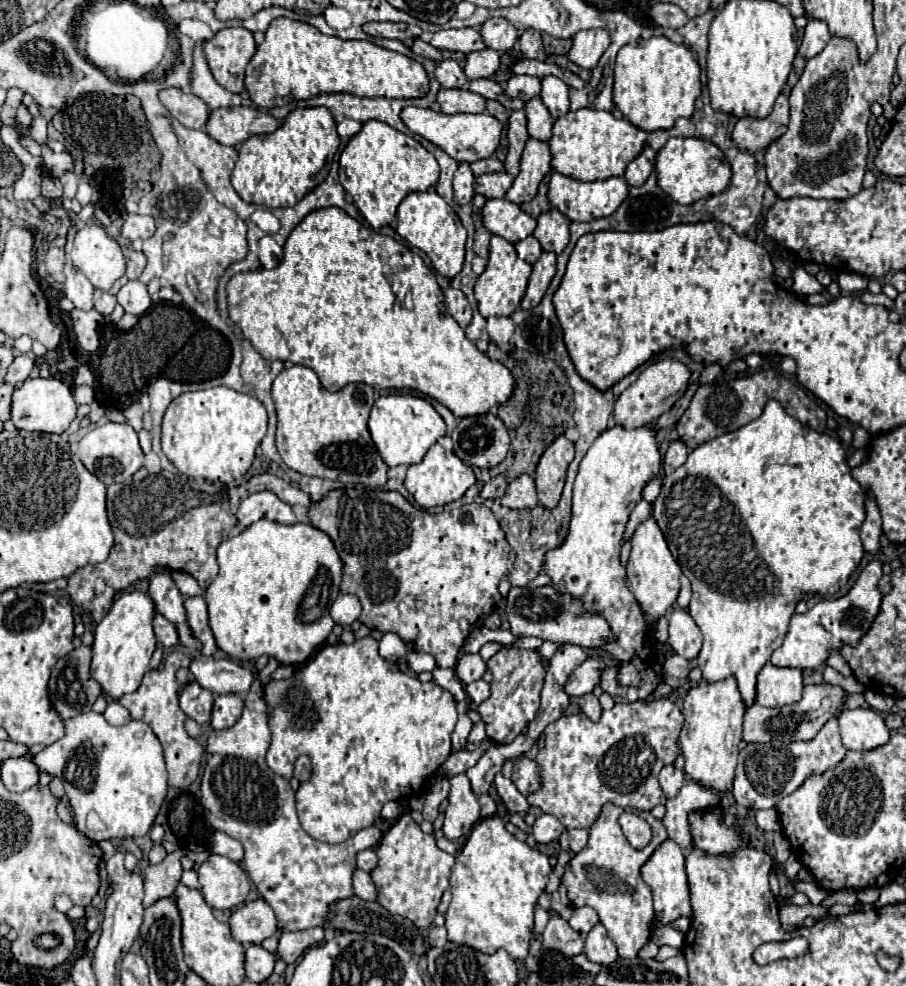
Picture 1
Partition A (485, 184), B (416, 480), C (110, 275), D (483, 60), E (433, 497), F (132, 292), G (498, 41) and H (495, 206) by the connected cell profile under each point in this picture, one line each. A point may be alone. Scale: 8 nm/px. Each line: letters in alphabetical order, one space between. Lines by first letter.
A
B E
C
D
F
G
H

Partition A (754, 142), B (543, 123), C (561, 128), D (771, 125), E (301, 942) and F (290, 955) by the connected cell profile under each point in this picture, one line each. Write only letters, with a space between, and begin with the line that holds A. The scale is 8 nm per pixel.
A D
B
C
E F

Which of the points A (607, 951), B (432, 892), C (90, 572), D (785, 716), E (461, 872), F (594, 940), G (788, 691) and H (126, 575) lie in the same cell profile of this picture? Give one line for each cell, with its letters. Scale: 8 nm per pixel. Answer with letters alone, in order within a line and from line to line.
A F
B
C H
D
E
G

